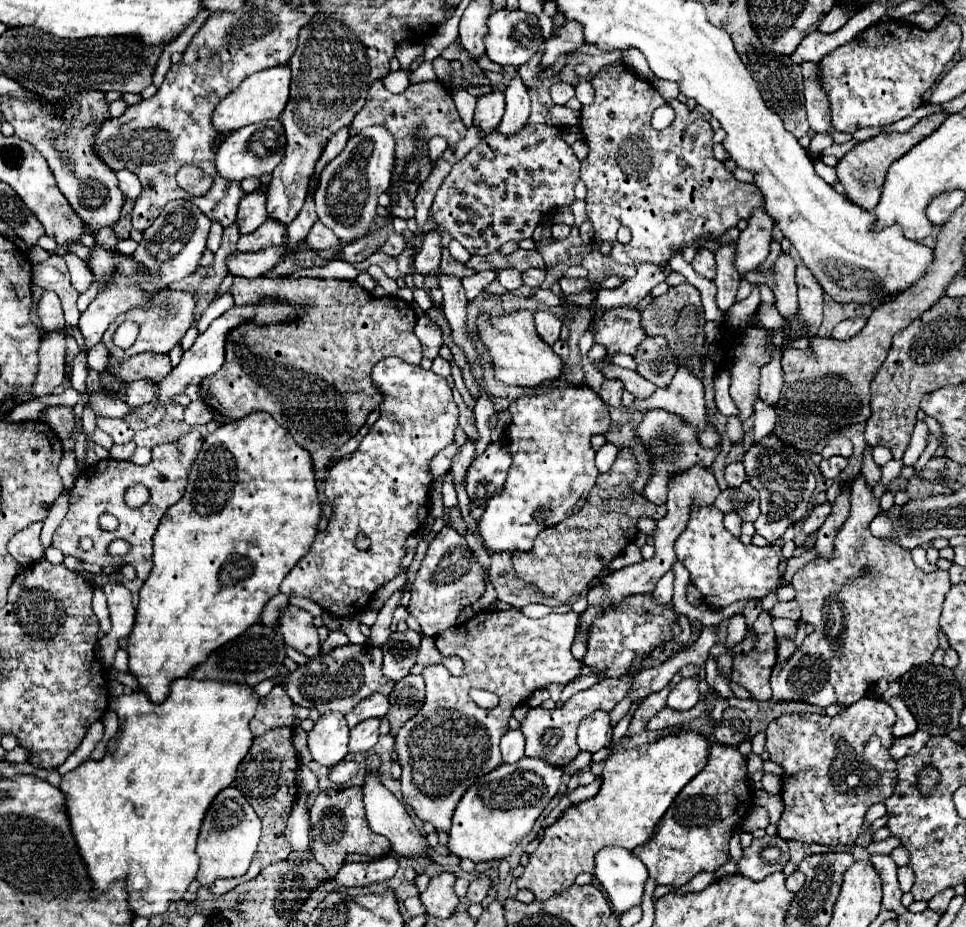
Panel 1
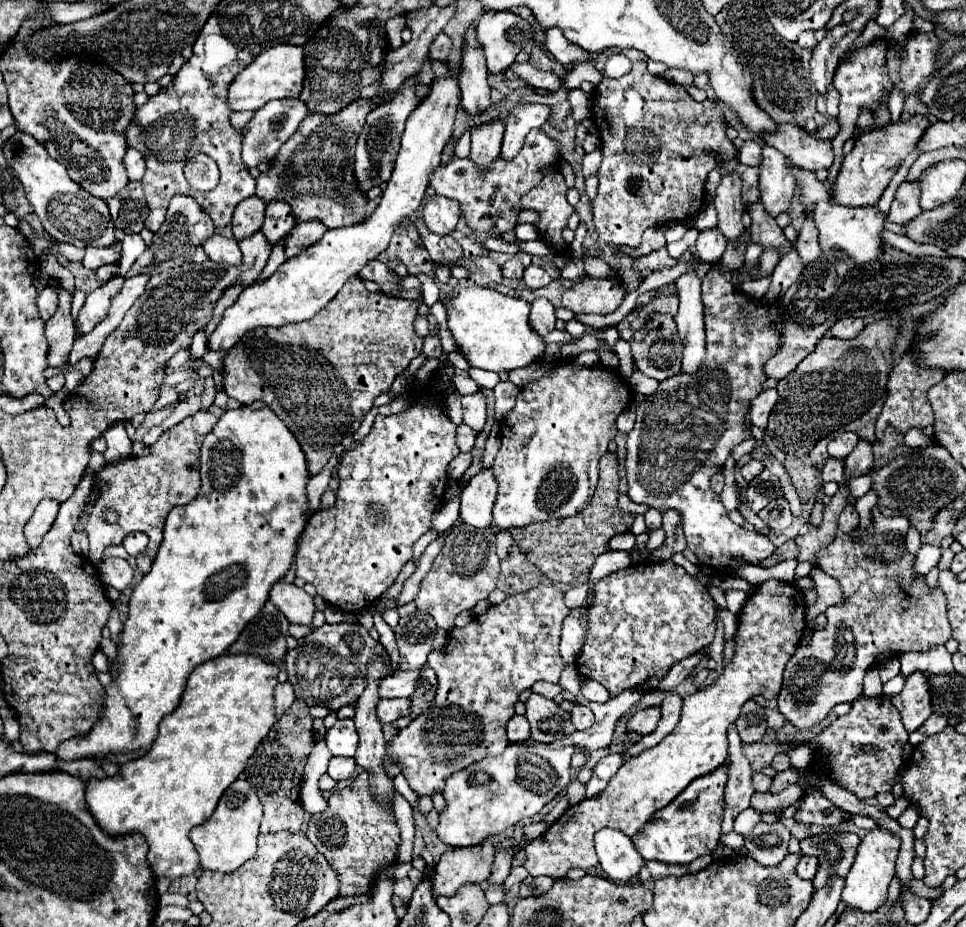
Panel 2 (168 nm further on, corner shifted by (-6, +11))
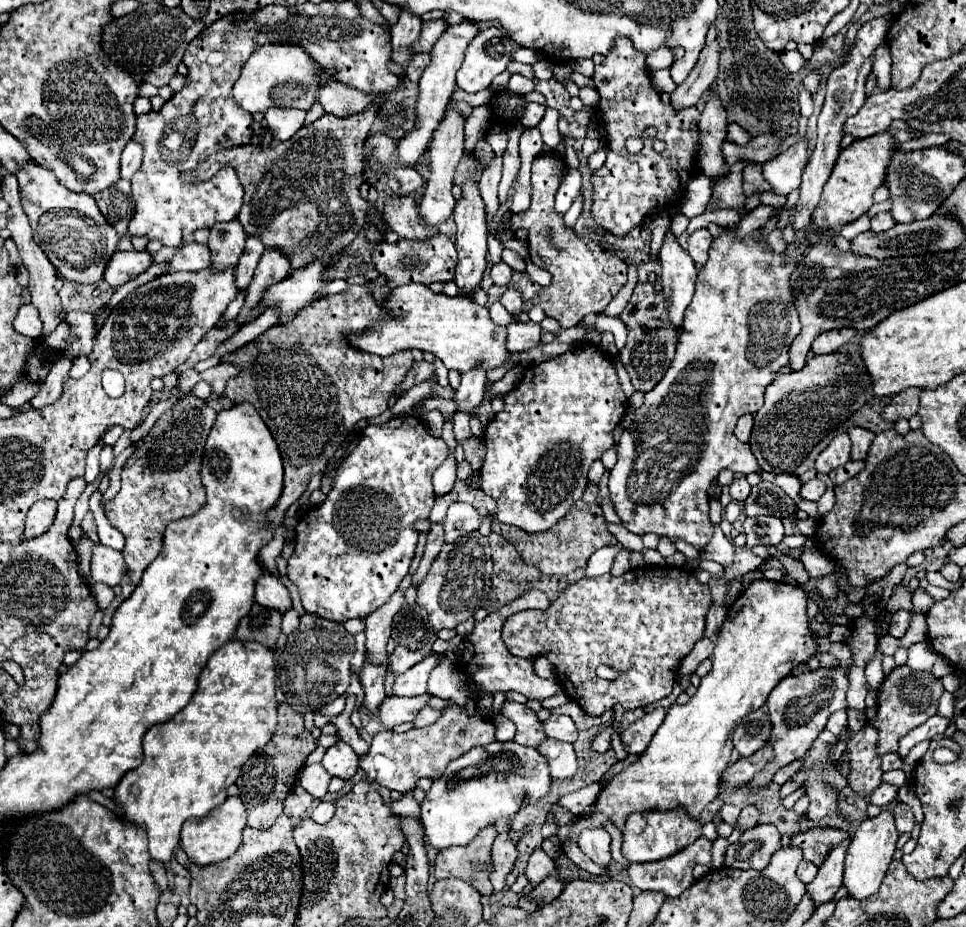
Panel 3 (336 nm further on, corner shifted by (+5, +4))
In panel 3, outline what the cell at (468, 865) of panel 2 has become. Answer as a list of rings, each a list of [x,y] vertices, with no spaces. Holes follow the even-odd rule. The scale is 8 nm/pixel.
[[[489,826],[477,832],[471,844],[441,850],[435,860],[435,878],[459,878],[467,884],[473,884],[481,896],[493,894],[493,886],[489,882],[489,860],[495,836],[497,828]]]

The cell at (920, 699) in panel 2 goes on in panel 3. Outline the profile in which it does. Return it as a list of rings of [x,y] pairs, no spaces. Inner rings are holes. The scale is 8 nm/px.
[[[897,666],[883,680],[877,690],[877,714],[871,720],[871,726],[879,732],[877,754],[885,756],[889,752],[897,752],[899,740],[913,728],[921,726],[927,718],[937,714],[937,704],[943,694],[943,684],[929,672],[913,672],[909,666]]]

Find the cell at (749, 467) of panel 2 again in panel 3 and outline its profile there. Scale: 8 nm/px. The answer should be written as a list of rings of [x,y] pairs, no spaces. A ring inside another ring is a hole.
[[[737,478],[737,480],[733,480],[733,484],[729,486],[729,492],[731,492],[731,496],[733,496],[737,502],[743,502],[743,500],[747,500],[747,496],[749,496],[749,492],[751,492],[751,486],[749,486],[749,482],[747,482],[745,478]]]

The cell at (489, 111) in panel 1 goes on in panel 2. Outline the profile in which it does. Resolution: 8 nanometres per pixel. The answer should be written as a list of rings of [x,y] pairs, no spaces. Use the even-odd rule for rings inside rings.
[[[502,119],[476,125],[472,129],[472,151],[470,151],[472,161],[476,161],[480,167],[486,169],[500,153],[502,135],[504,135]]]

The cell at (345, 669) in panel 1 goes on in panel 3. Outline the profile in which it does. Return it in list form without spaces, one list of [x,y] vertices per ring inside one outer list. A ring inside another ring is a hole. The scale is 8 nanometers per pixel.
[[[303,614],[297,630],[287,636],[287,648],[275,654],[275,670],[287,704],[301,714],[319,712],[325,704],[345,694],[351,682],[349,662],[353,652],[355,638],[343,628],[343,624]]]

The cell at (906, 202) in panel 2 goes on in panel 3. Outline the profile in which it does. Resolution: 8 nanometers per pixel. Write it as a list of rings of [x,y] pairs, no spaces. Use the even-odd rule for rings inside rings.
[[[879,212],[877,216],[871,218],[871,232],[885,232],[893,226],[895,226],[895,222],[893,222],[889,212]]]

